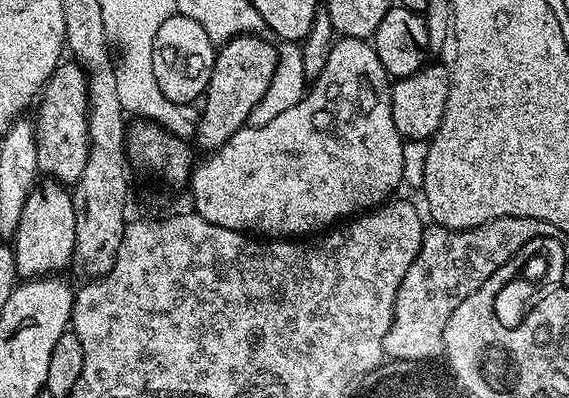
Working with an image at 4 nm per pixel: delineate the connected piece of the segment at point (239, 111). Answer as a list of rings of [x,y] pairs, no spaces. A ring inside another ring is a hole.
[[[243,34],[231,38],[217,51],[214,71],[200,106],[200,117],[196,123],[196,139],[206,152],[213,152],[242,129],[250,121],[252,108],[260,104],[278,63],[278,46],[273,41],[265,42],[254,34]]]

